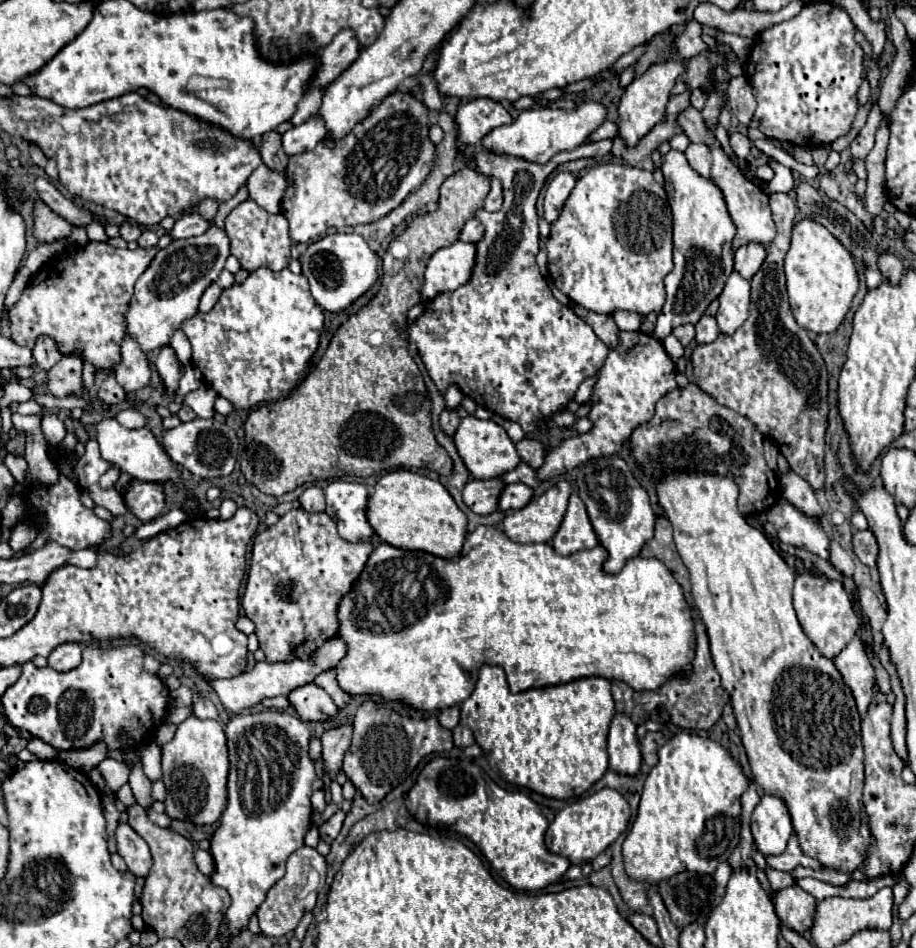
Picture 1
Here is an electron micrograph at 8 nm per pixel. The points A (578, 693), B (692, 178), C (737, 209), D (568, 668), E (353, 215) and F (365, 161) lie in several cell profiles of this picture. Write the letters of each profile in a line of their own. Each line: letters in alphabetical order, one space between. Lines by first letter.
A
B
C
D
E F

